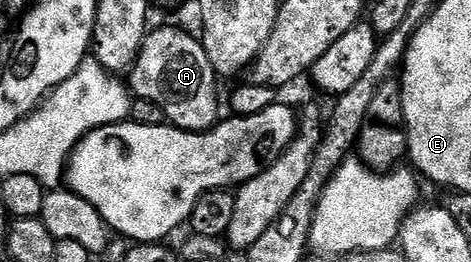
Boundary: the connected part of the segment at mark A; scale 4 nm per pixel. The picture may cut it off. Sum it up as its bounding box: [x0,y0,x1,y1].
[127,27,222,131]

